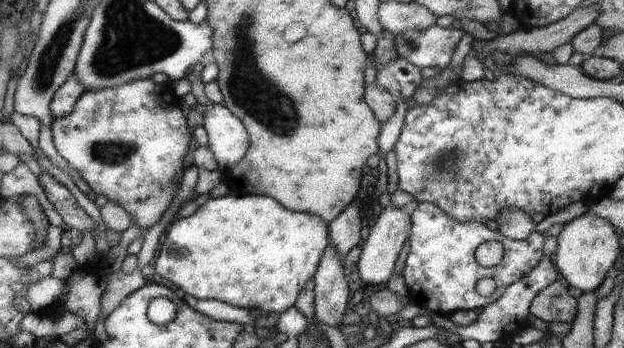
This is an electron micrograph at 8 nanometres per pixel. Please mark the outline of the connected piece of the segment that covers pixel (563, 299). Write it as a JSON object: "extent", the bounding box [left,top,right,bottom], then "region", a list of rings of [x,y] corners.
{"extent":[530,281,578,324],"region":[[[560,281],[549,283],[535,295],[530,304],[530,314],[545,322],[561,321],[572,324],[577,314],[578,300],[567,293]]]}

